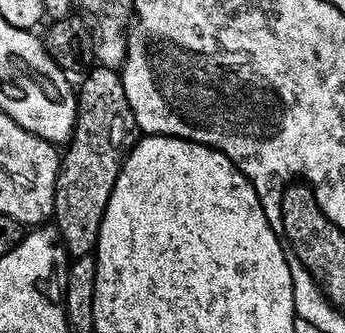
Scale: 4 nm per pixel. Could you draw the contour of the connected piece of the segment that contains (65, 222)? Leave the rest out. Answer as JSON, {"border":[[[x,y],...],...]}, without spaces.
{"border":[[[94,67],[94,70],[82,81],[82,89],[76,93],[76,116],[74,118],[74,134],[70,136],[58,163],[58,178],[54,188],[53,224],[58,224],[57,236],[62,238],[67,254],[71,258],[84,257],[95,252],[98,244],[100,223],[104,219],[104,211],[108,207],[108,199],[114,190],[118,173],[122,170],[122,162],[128,150],[137,145],[140,130],[132,107],[128,103],[128,95],[124,95],[124,83],[121,76],[113,69]]]}

